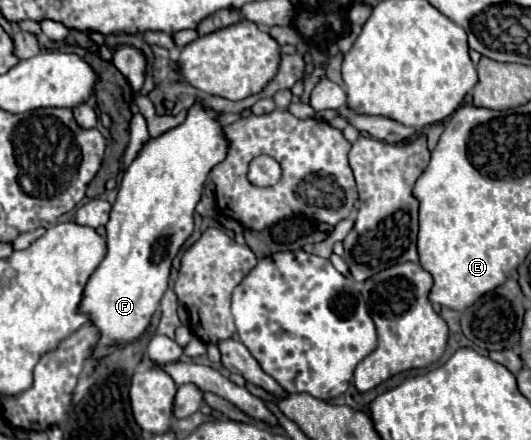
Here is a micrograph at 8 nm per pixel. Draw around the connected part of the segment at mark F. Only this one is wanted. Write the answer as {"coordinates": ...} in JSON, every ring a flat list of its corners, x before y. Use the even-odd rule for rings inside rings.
{"coordinates":[[193,105,183,125,157,139,149,139,127,167,105,225,107,253,89,277,79,303,79,313,87,315,99,331,99,339,91,349,91,363,137,341,159,307,167,291,171,261,193,233,193,213,205,179,211,167,227,155,227,139,223,125,215,121,217,115,201,105]]}

